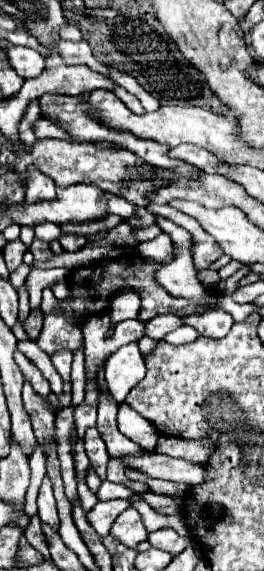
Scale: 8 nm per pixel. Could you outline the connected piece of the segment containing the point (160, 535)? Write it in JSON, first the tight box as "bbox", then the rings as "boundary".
{"bbox":[148,527,192,555],"boundary":[[[166,527],[166,529],[158,529],[154,533],[150,533],[148,537],[150,545],[156,547],[156,549],[162,549],[162,551],[168,551],[172,555],[178,555],[186,545],[192,545],[192,539],[190,537],[180,537],[174,529]]]}

